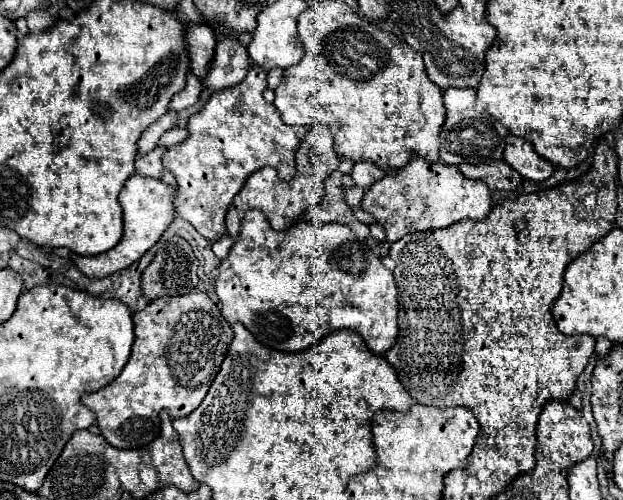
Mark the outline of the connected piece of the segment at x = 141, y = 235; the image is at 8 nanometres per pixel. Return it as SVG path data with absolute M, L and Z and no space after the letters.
M131 175L119 193L119 203L123 207L123 237L121 237L121 241L113 249L109 249L101 255L93 255L93 257L71 255L71 261L89 277L107 277L115 271L129 267L129 263L135 263L147 249L151 249L159 241L163 231L173 221L173 217L175 217L173 195L175 195L175 187L165 185L161 179Z

